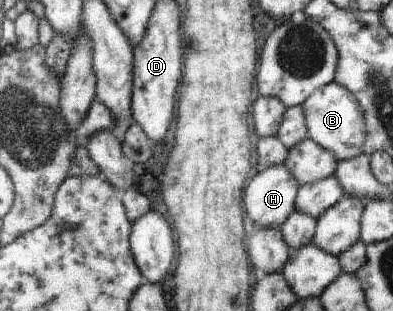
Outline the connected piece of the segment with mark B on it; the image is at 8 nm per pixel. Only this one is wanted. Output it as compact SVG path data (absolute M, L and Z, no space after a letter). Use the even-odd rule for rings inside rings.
M333 80L321 89L316 89L301 106L308 127L308 137L334 154L338 163L363 153L366 121L358 101L348 89Z

